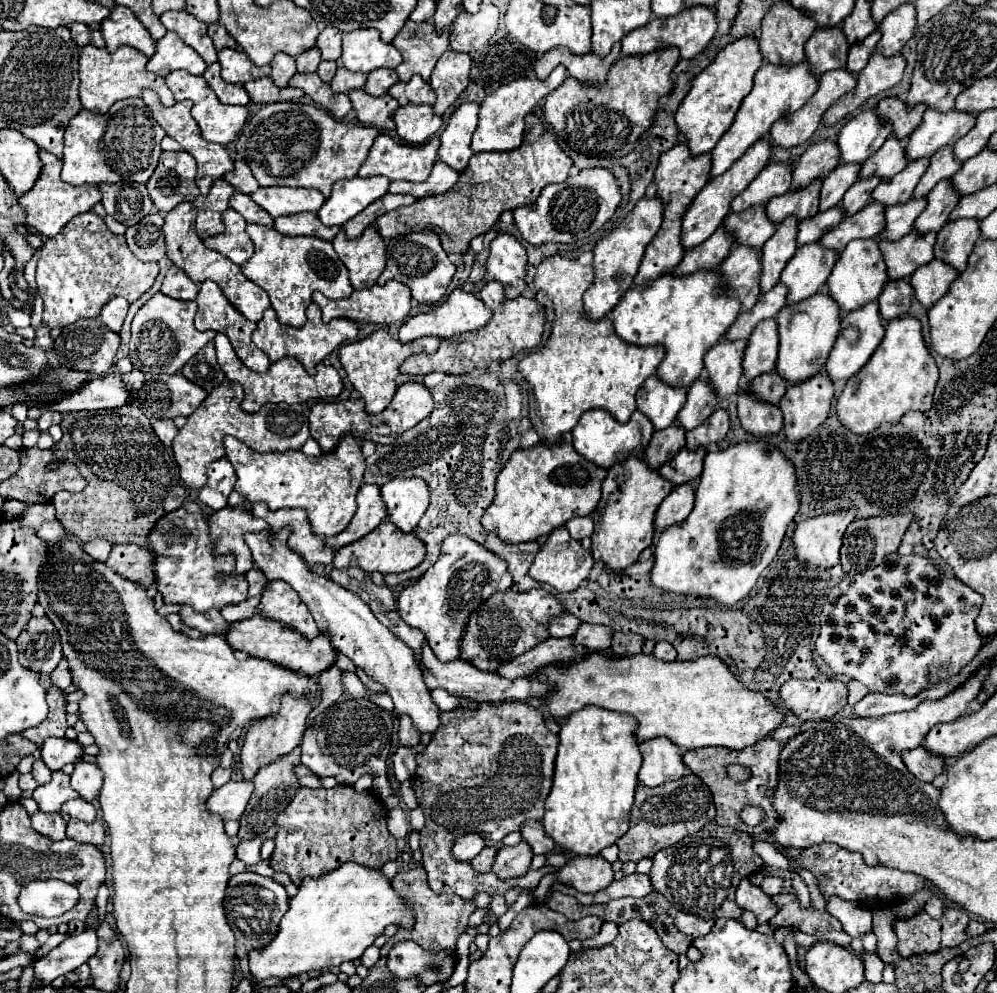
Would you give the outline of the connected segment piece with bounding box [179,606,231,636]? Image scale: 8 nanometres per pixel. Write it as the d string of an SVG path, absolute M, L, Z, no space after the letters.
M183 606L179 610L181 620L185 620L191 628L197 628L201 634L227 634L229 622L223 620L223 616L217 610L207 610L203 614L195 612L191 606Z

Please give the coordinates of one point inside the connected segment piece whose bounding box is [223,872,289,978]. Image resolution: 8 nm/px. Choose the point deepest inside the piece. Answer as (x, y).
(254, 905)

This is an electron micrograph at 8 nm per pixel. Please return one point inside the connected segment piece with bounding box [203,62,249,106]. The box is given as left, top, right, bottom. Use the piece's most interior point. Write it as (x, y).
(228, 93)

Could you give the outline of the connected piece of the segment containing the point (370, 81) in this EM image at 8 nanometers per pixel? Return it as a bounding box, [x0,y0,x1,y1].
[365,68,399,96]

